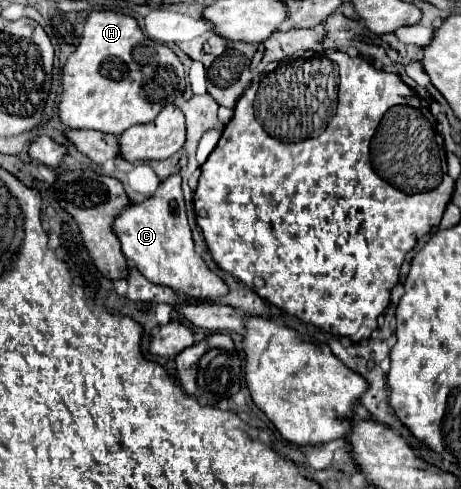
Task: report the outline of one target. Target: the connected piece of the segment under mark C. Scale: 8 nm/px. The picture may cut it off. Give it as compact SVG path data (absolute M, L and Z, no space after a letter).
M181 175L163 179L157 191L141 203L129 203L113 221L113 231L121 241L125 257L153 283L167 285L179 295L193 299L217 299L225 295L227 285L205 265L195 251L191 229L185 215L185 201L181 193Z

